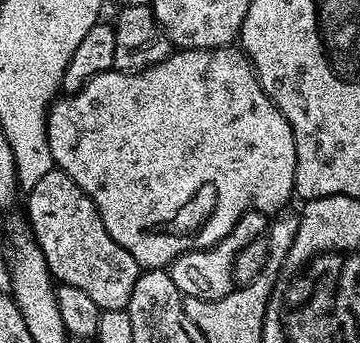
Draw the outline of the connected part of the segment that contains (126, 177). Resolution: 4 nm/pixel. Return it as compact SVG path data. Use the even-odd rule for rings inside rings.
M240 47L228 48L186 48L174 51L166 60L152 64L141 72L118 72L110 70L91 78L78 92L54 99L49 105L49 117L45 119L47 138L51 146L51 158L60 171L66 172L95 202L95 210L99 210L99 218L103 218L103 226L107 226L107 234L135 258L135 262L143 269L165 268L173 263L174 258L184 252L204 252L215 246L224 236L231 234L235 222L245 212L263 212L276 214L290 207L289 199L294 199L293 183L295 182L295 138L287 118L271 102L271 98L257 81L253 73L253 63Z

